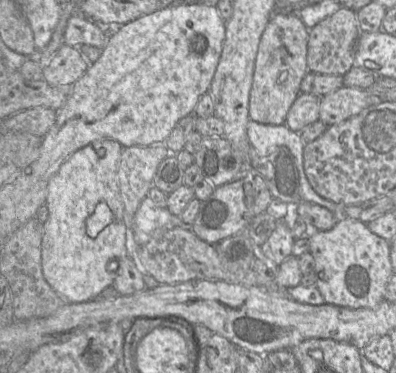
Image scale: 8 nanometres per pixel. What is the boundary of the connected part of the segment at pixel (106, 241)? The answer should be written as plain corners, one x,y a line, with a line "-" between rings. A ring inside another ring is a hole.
112,139
95,141
74,152
48,182
45,203
48,218
43,224
41,265
45,280
65,303
94,300
104,289
112,286
115,279
115,272
107,269
108,263
130,256
124,205
117,183
117,168
123,148
-
99,202
108,205
113,221
92,238
86,233
85,222

